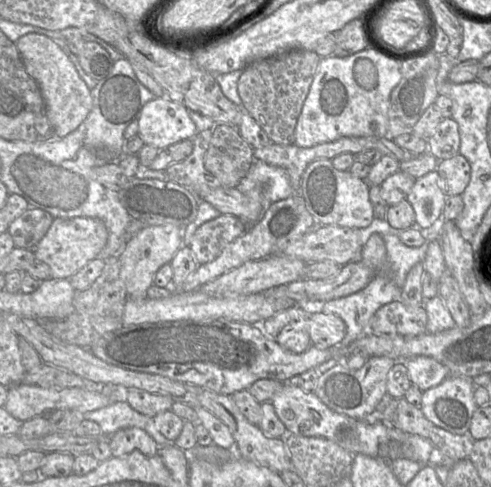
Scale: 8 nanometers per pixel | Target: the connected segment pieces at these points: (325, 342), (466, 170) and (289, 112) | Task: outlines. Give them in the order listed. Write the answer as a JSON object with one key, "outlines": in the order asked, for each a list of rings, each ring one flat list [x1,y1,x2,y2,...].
{"outlines":[[[313,308,309,312,308,330,311,345,328,349,342,342,346,334,346,324,335,314,325,314]],[[459,153,451,158,438,161,436,171,440,187,446,197,462,195,470,181,470,164]],[[292,50,283,55,255,61,243,70,237,86,242,105,265,131,272,143,279,145,294,144,294,131,297,120,308,95,320,59,321,57,313,50]]]}

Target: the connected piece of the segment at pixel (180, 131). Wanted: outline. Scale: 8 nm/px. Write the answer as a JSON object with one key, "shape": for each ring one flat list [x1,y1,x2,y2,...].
{"shape":[[167,97,145,103,138,114,138,135,146,145,163,150,197,134,188,109]]}

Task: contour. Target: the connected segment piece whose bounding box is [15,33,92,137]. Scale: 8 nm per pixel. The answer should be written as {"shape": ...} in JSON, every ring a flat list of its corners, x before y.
{"shape":[[28,33,20,37,15,44,27,73,40,88,53,134,57,137,65,137,88,116,92,108,91,90,53,39,38,33]]}

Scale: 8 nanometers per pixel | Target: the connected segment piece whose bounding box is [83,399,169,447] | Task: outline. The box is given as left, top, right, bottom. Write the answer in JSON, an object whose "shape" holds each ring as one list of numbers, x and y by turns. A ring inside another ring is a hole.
{"shape":[[119,399,107,407,83,415,84,419,98,423,105,437,112,436,120,429,136,427,145,430,159,447,169,444,156,429,154,419,134,410,125,399]]}

